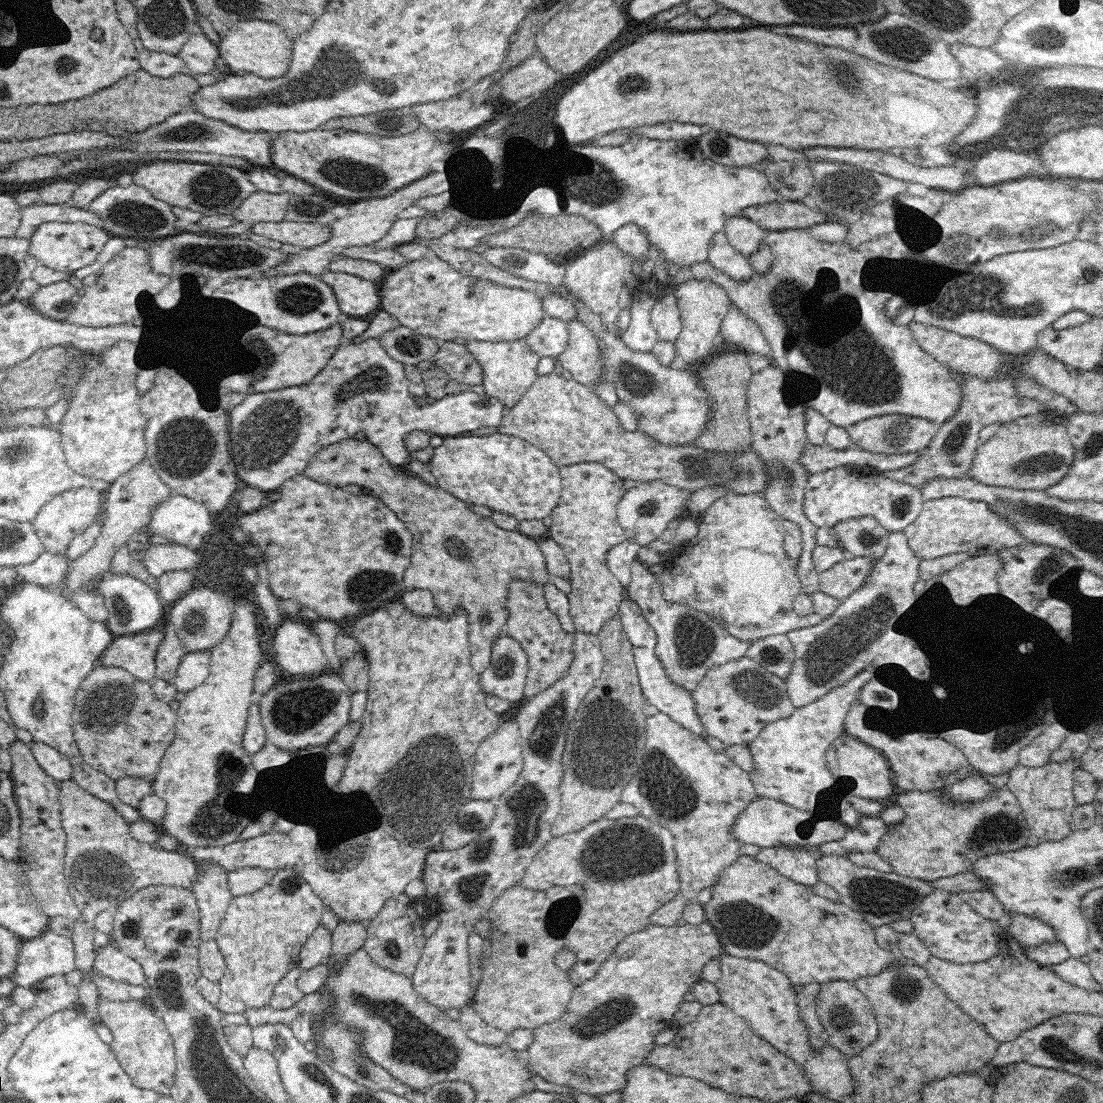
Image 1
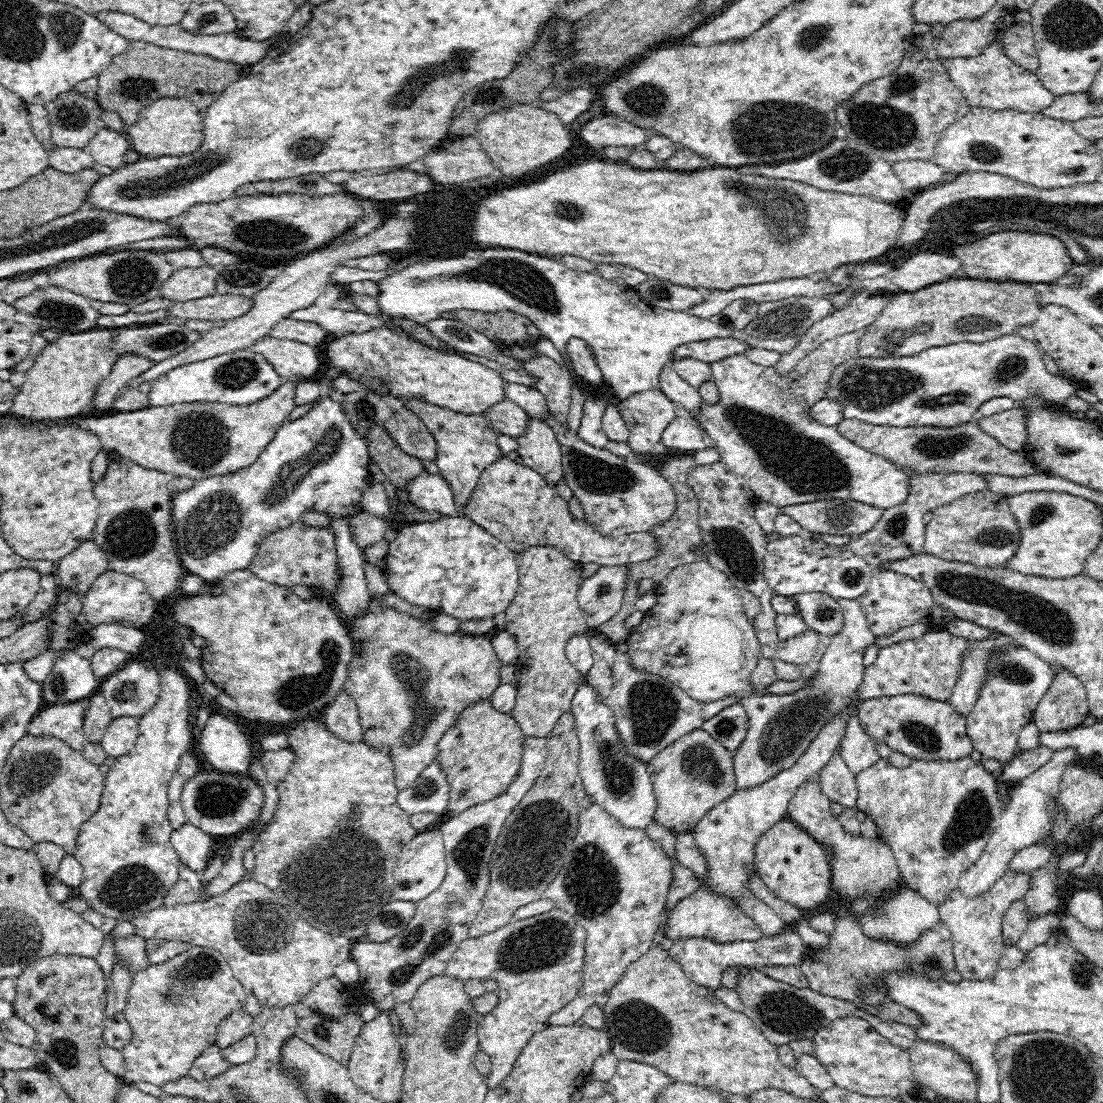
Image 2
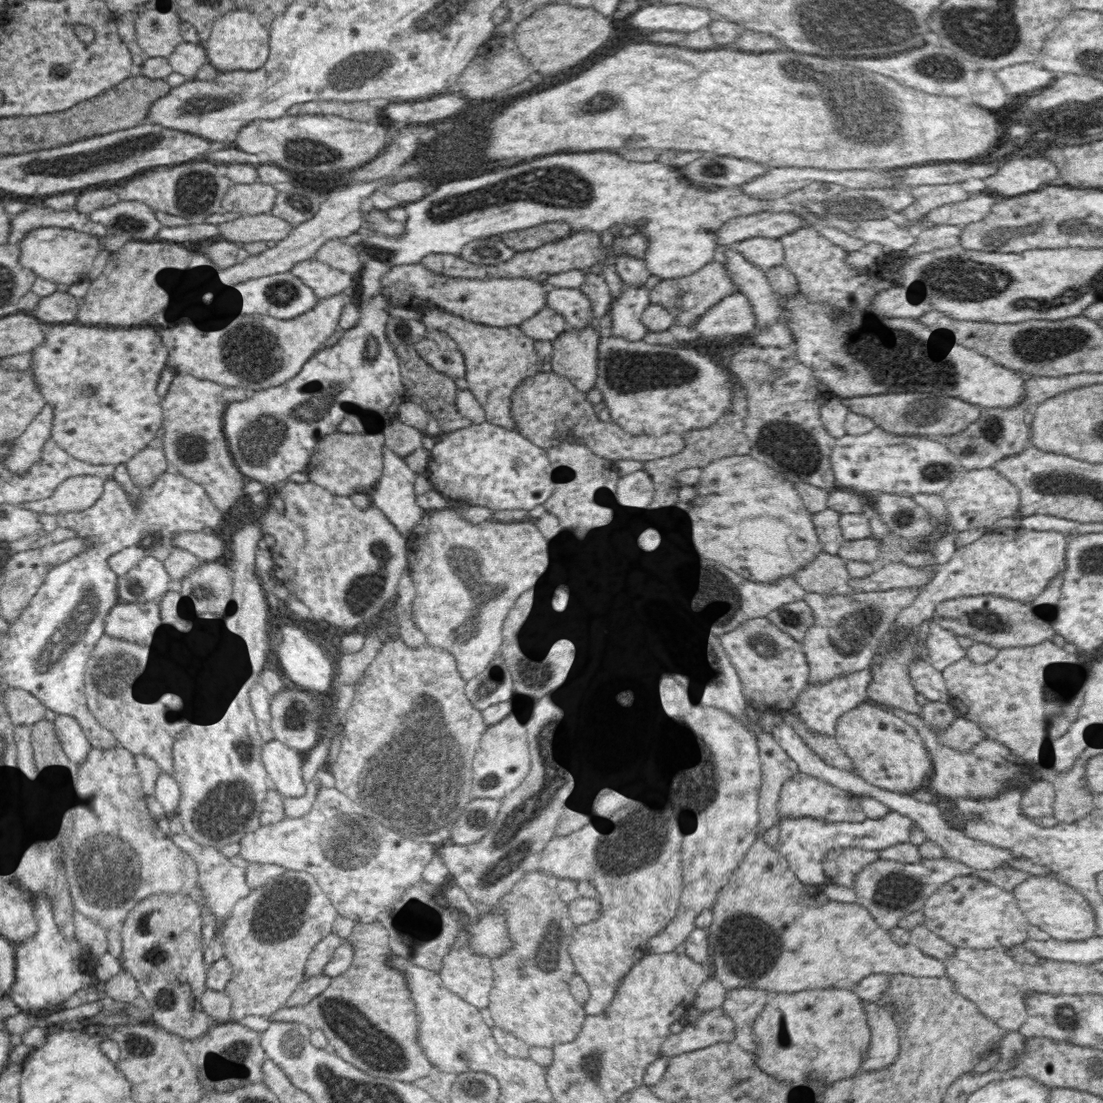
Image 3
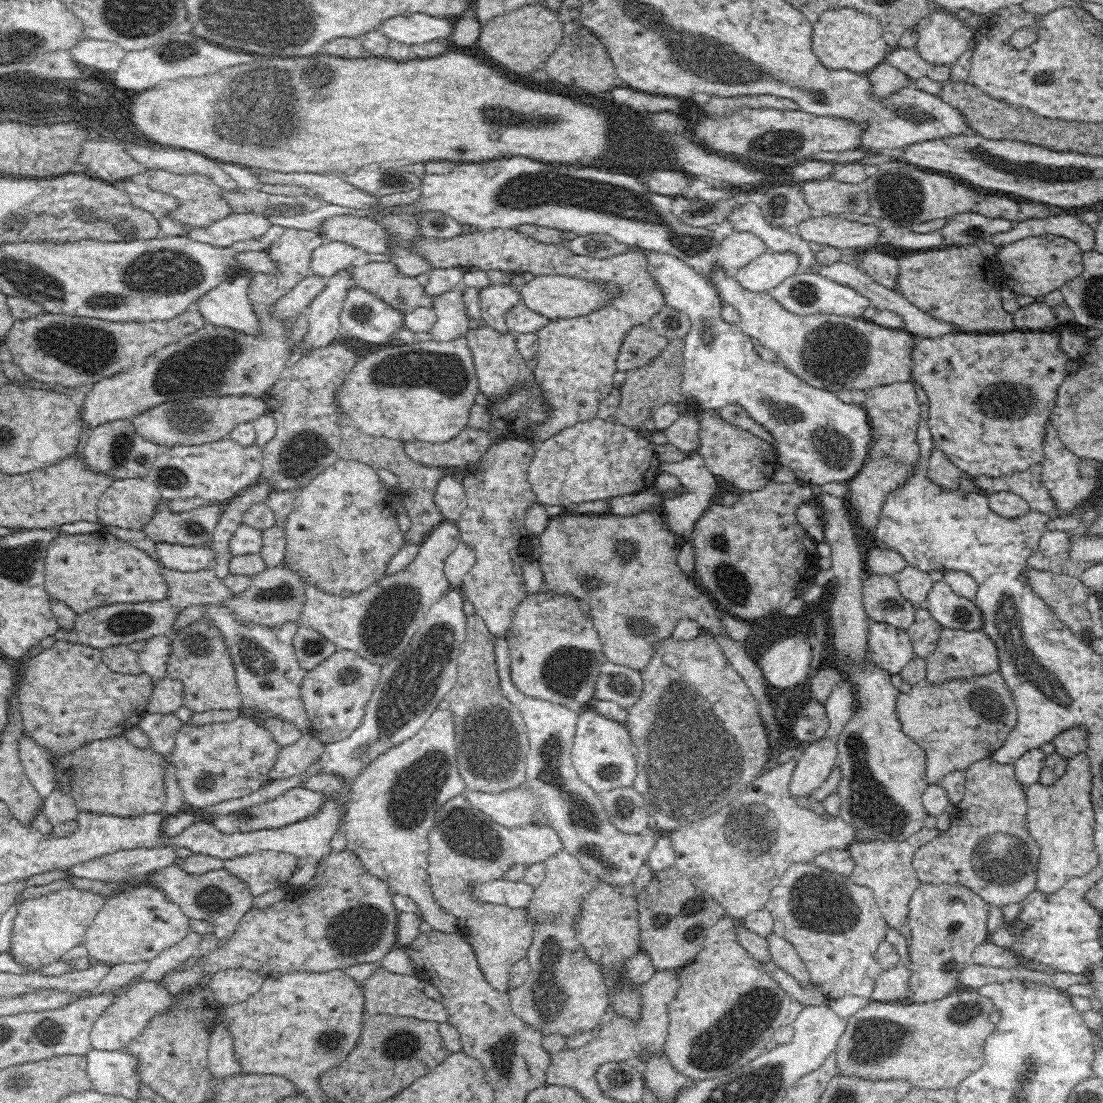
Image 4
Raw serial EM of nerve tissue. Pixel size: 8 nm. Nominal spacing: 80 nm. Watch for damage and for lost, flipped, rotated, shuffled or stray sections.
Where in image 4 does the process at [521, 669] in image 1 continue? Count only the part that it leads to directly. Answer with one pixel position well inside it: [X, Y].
[623, 686]

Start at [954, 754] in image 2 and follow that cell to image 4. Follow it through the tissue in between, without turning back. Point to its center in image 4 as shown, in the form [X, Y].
[111, 625]

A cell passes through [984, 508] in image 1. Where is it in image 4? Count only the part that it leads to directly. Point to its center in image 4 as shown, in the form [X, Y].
[126, 504]

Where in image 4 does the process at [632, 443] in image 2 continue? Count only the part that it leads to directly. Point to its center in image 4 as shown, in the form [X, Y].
[401, 292]

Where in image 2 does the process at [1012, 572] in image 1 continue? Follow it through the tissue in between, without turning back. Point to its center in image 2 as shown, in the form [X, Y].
[974, 670]

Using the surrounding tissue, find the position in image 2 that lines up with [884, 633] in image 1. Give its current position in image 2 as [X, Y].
[837, 710]

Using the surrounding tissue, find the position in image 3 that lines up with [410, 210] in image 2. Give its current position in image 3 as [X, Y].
[443, 133]

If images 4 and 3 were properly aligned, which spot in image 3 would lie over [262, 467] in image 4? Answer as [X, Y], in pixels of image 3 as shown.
[838, 460]

